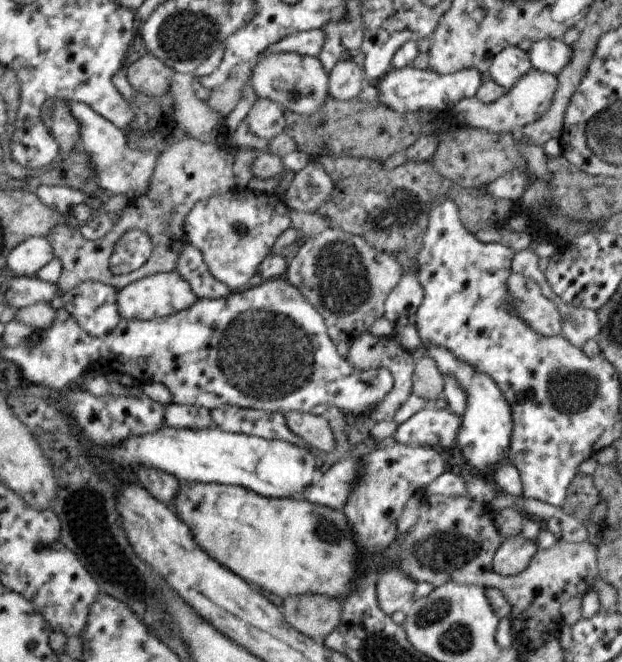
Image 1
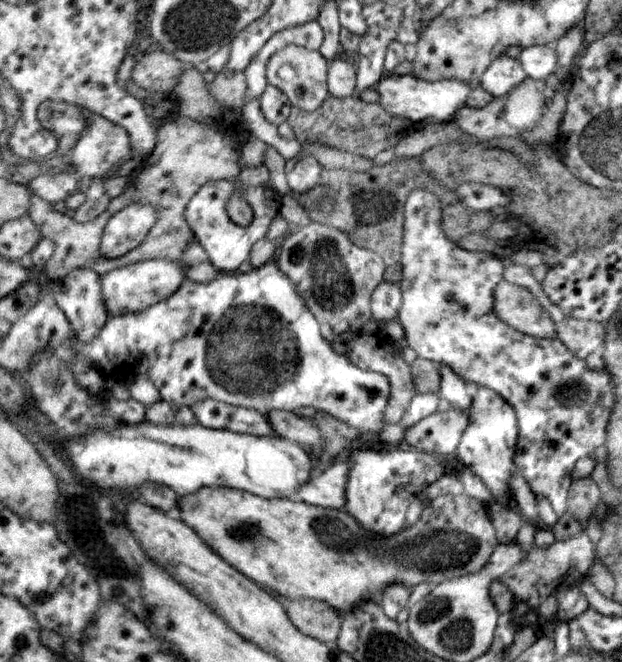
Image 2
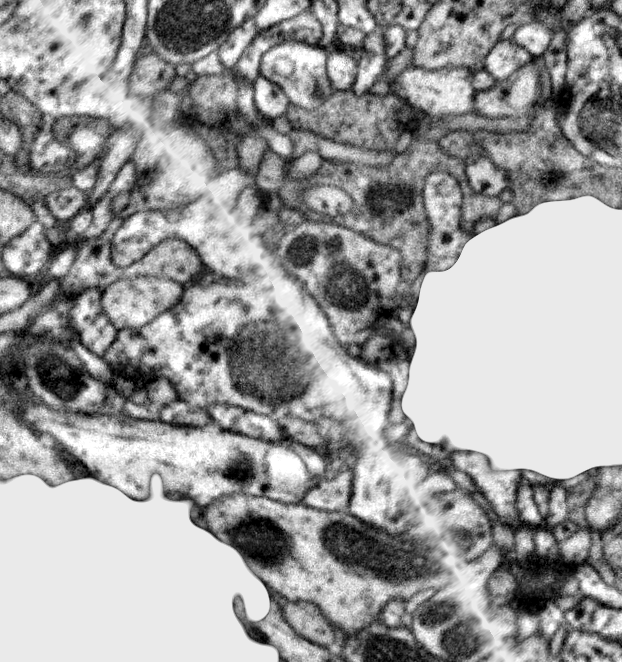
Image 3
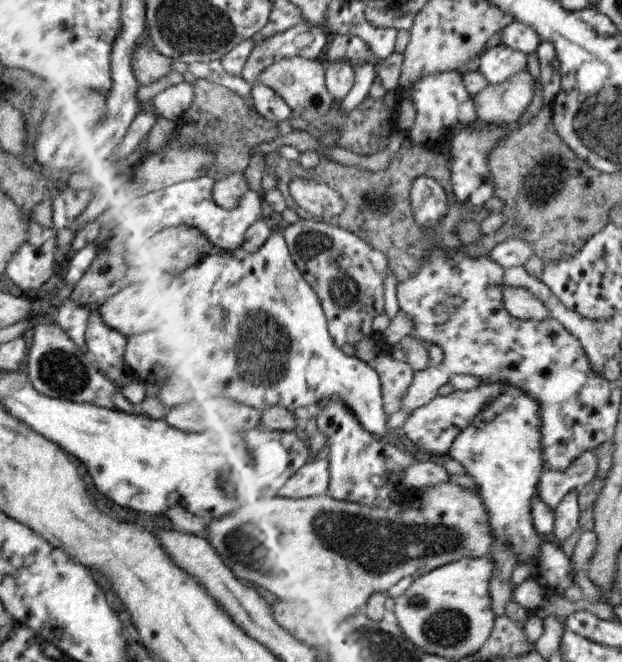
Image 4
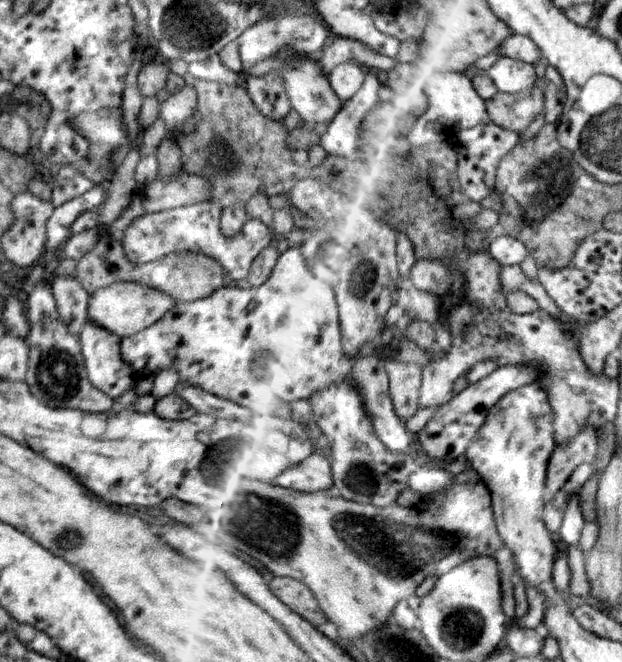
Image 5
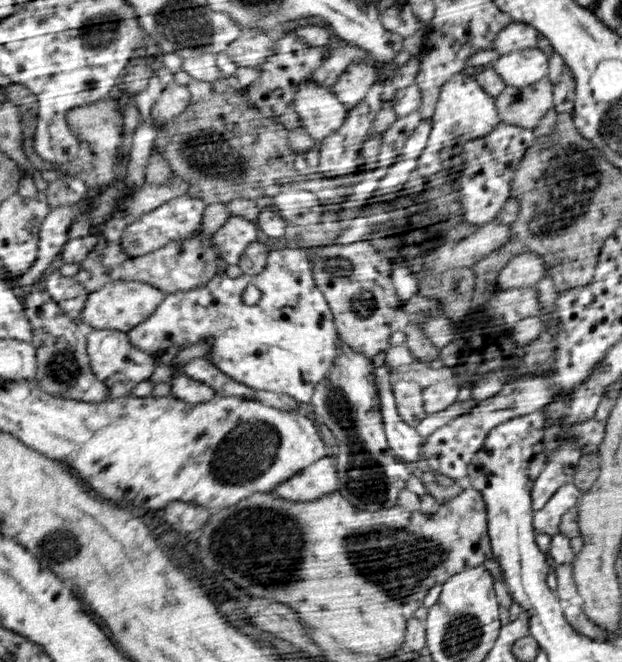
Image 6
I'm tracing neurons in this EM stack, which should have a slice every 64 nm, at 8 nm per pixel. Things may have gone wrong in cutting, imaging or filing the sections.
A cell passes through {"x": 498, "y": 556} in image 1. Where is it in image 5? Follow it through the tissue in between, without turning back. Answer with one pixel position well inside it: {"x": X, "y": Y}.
{"x": 462, "y": 616}

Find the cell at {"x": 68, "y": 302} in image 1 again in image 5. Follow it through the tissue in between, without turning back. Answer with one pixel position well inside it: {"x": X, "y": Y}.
{"x": 102, "y": 351}

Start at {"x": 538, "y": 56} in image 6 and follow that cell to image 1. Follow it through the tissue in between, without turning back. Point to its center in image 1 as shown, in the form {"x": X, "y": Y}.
{"x": 511, "y": 65}

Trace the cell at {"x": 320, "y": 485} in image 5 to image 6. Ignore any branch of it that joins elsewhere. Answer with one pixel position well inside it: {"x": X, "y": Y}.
{"x": 322, "y": 479}

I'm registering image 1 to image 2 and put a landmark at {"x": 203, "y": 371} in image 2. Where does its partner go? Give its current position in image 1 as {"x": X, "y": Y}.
{"x": 217, "y": 374}

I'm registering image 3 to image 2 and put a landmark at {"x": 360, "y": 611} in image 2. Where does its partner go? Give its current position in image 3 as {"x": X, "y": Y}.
{"x": 359, "y": 615}

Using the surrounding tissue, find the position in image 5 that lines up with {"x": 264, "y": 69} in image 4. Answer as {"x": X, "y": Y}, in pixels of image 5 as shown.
{"x": 261, "y": 63}

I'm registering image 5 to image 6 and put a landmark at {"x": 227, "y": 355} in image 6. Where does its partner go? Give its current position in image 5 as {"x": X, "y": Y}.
{"x": 211, "y": 371}

